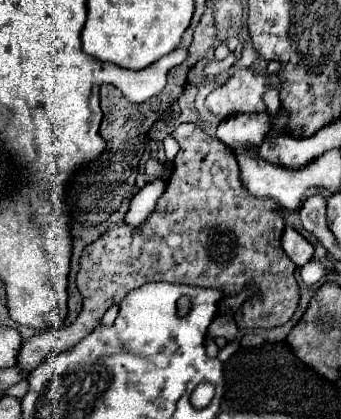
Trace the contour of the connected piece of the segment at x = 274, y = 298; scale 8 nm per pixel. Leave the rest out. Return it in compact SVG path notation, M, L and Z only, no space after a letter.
M194 123L178 125L172 137L180 143L174 173L148 221L138 229L124 221L116 223L84 249L76 279L84 307L72 325L34 335L22 343L16 361L24 373L80 343L112 305L120 305L128 291L142 287L146 281L188 283L220 289L228 295L238 295L244 285L254 281L264 291L264 297L252 297L244 303L244 309L236 311L238 327L272 329L292 319L300 301L300 289L296 265L286 253L278 253L280 227L284 227L280 205L270 197L250 195L242 183L230 183L230 179L240 179L234 153Z

